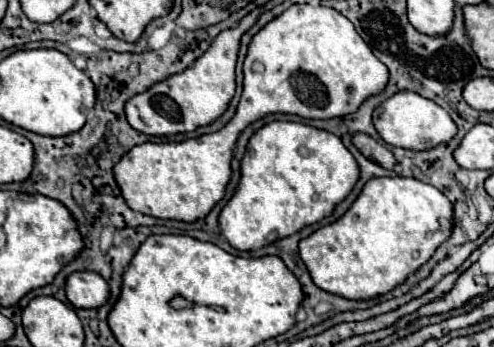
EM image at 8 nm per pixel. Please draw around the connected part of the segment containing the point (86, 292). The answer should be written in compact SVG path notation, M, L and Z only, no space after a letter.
M81 270L67 276L65 294L73 308L97 308L107 300L109 286L97 272Z

